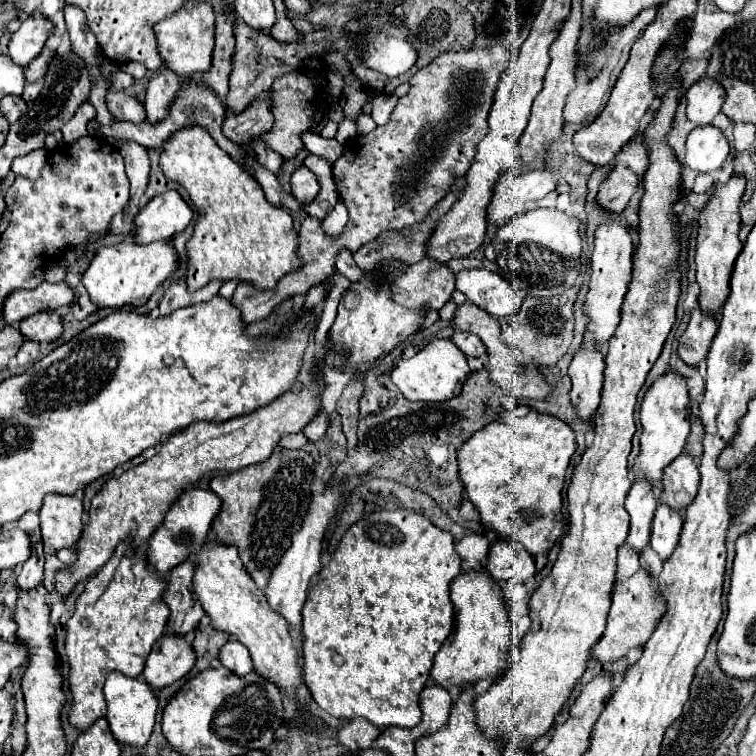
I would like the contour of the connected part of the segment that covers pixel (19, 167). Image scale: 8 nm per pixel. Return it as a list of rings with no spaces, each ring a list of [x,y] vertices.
[[[46,147],[34,149],[28,155],[14,159],[12,161],[12,171],[16,175],[26,175],[28,179],[36,179],[38,173],[40,173],[40,169],[42,169],[42,165],[44,165],[46,157],[48,157],[48,149]]]

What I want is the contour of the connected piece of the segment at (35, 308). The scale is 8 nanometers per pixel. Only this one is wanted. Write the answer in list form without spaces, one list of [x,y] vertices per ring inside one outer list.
[[[40,283],[40,287],[32,291],[14,291],[8,295],[8,303],[4,303],[4,319],[10,325],[20,323],[22,319],[46,311],[74,305],[74,289],[68,283]]]

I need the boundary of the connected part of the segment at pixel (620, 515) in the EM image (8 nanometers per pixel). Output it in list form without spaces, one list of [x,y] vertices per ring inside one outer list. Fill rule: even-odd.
[[[678,25],[672,39],[664,43],[654,71],[652,79],[654,83],[664,89],[660,97],[660,105],[652,115],[650,125],[644,131],[644,145],[650,151],[650,165],[644,175],[644,197],[640,201],[638,211],[638,245],[634,251],[634,275],[628,287],[628,293],[622,303],[622,321],[616,327],[612,339],[608,341],[608,353],[606,353],[606,369],[604,369],[604,387],[602,387],[602,401],[594,413],[594,441],[592,447],[586,449],[582,455],[582,461],[576,465],[574,475],[570,479],[568,487],[568,513],[570,513],[570,529],[568,535],[562,539],[562,549],[558,553],[558,559],[550,571],[550,575],[542,581],[542,585],[534,591],[530,599],[530,617],[532,627],[520,641],[520,653],[516,664],[509,665],[504,675],[474,701],[474,709],[478,715],[478,725],[488,737],[510,737],[510,749],[522,749],[532,745],[538,737],[542,737],[552,725],[564,703],[568,701],[574,685],[582,677],[588,665],[590,649],[600,639],[600,635],[606,629],[606,619],[612,603],[612,587],[614,587],[614,575],[616,575],[616,553],[622,541],[628,535],[630,517],[624,509],[624,499],[630,491],[630,479],[626,471],[626,459],[632,451],[632,435],[636,431],[634,425],[634,405],[636,395],[640,387],[644,385],[644,379],[648,371],[652,369],[654,361],[658,359],[662,345],[676,321],[676,305],[680,299],[680,235],[682,225],[674,213],[674,205],[684,197],[682,187],[682,171],[684,165],[678,161],[676,151],[668,143],[668,135],[672,131],[676,109],[680,103],[680,87],[682,87],[682,55],[680,47],[686,45],[690,29],[688,25]]]

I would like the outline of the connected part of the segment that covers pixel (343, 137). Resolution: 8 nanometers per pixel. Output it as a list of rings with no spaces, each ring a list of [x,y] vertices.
[[[342,119],[340,127],[338,127],[338,133],[336,133],[336,141],[344,145],[346,141],[350,141],[354,137],[356,137],[356,123],[350,121],[350,119]]]

